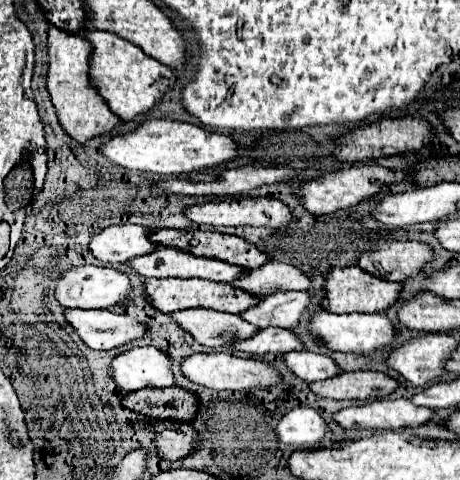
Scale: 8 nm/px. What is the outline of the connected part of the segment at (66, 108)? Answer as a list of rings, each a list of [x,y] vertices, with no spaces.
[[[52,26],[48,30],[48,52],[50,52],[50,68],[46,88],[50,92],[52,104],[64,130],[76,142],[86,144],[88,140],[104,136],[110,130],[118,128],[122,120],[110,112],[108,104],[100,98],[100,92],[92,86],[92,80],[88,78],[88,56],[92,54],[92,44],[84,40],[84,36],[68,34]]]

